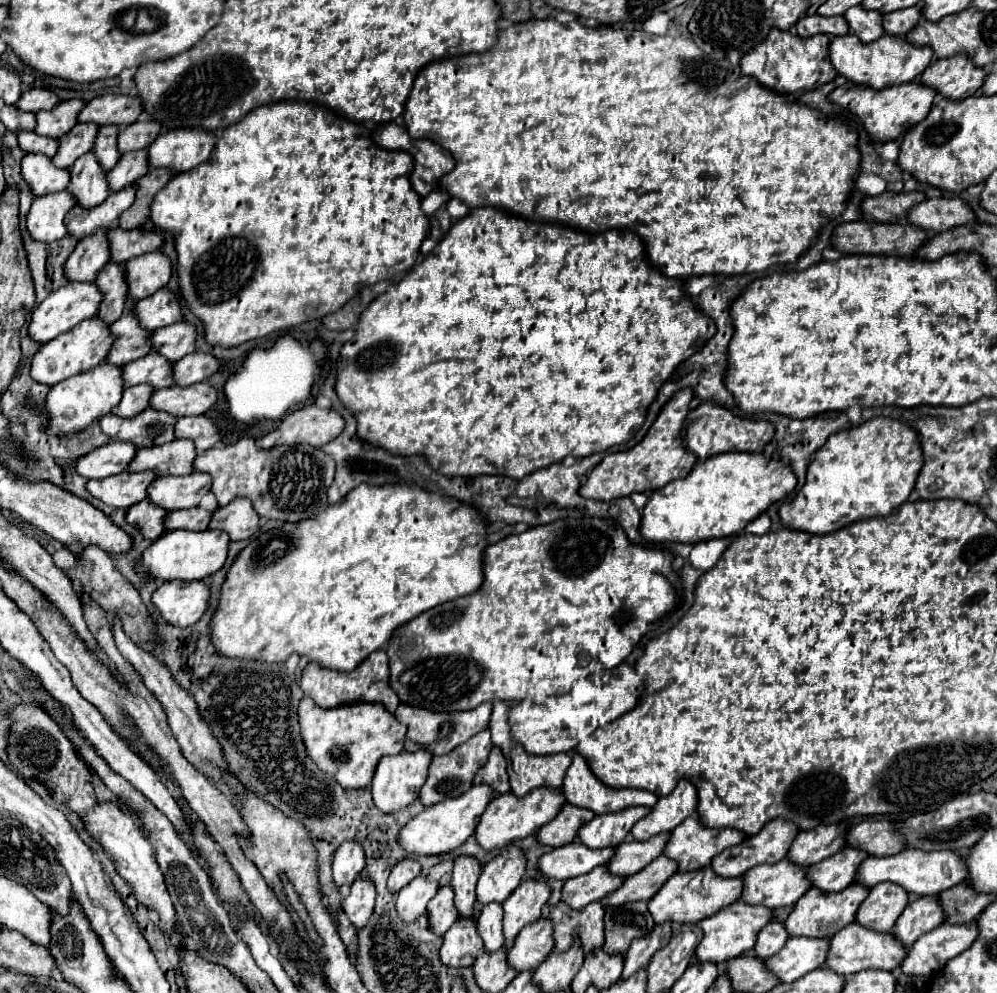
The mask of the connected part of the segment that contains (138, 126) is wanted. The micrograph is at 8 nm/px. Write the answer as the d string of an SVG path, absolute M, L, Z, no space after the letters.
M139 119L139 121L131 123L131 125L127 125L119 133L119 151L127 153L127 151L145 149L157 139L159 133L161 133L161 123L159 121Z

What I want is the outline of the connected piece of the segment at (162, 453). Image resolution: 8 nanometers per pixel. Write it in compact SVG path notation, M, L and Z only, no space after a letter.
M175 439L159 447L139 449L129 471L153 469L157 475L187 475L193 473L193 461L197 457L195 443L191 439Z

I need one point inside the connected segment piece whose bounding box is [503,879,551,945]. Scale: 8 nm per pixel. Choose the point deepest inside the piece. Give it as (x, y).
(524, 905)

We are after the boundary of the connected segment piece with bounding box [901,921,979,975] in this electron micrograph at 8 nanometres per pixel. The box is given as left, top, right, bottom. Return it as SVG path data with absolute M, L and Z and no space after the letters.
M943 923L939 929L933 929L919 937L911 947L907 959L901 963L905 975L929 975L945 967L945 963L973 945L979 929L973 923L949 925Z

